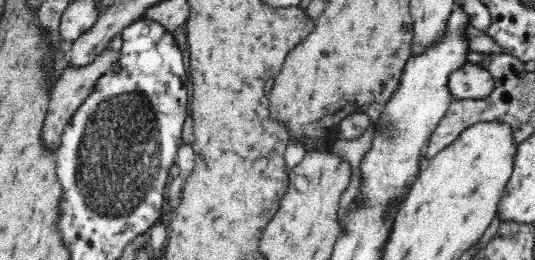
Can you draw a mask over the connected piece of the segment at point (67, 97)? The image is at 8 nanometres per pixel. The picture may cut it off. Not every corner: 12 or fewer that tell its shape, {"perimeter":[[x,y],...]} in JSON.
{"perimeter":[[119,56],[66,68],[51,90],[40,143],[54,154],[74,111]]}

